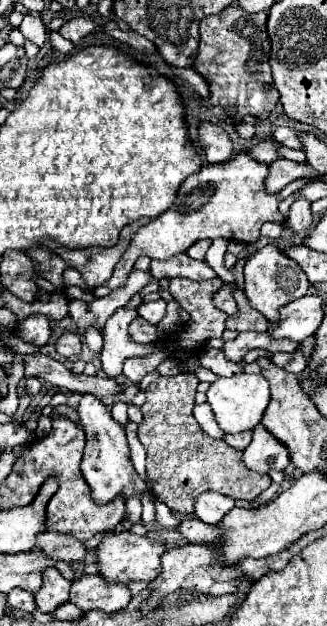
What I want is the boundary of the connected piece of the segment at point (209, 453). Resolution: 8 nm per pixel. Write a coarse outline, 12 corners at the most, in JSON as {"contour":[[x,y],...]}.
{"contour":[[199,379],[145,389],[137,437],[173,513],[199,493],[251,501],[271,485],[193,417]]}

